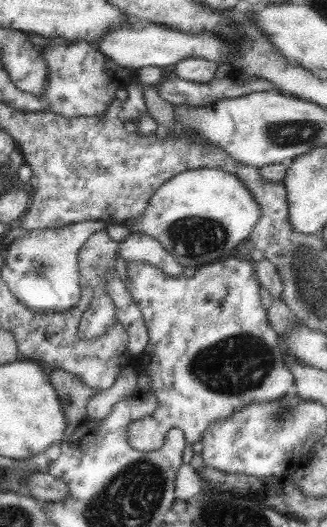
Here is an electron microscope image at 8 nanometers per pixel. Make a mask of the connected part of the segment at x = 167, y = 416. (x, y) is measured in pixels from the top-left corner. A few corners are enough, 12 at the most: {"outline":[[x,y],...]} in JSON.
{"outline":[[253,261],[127,263],[159,406],[135,450],[294,390]]}

